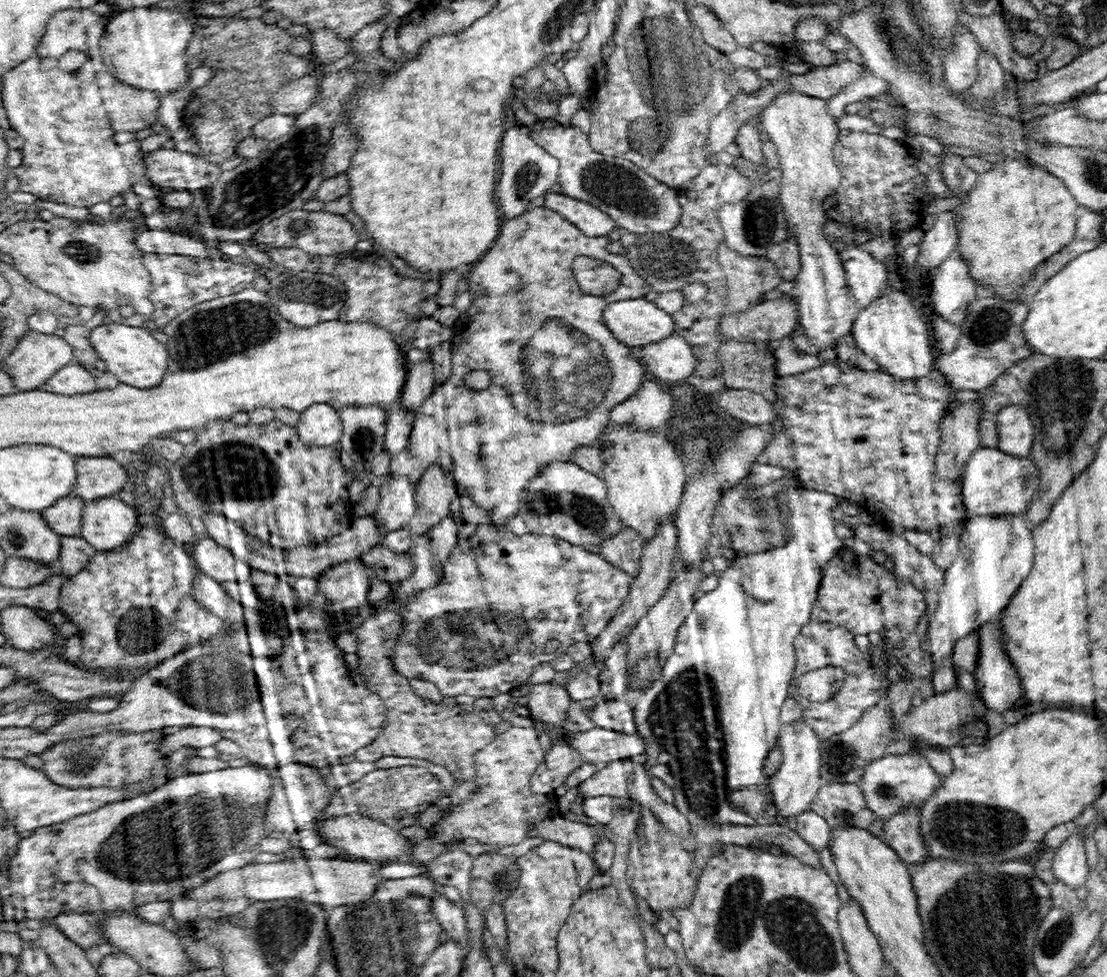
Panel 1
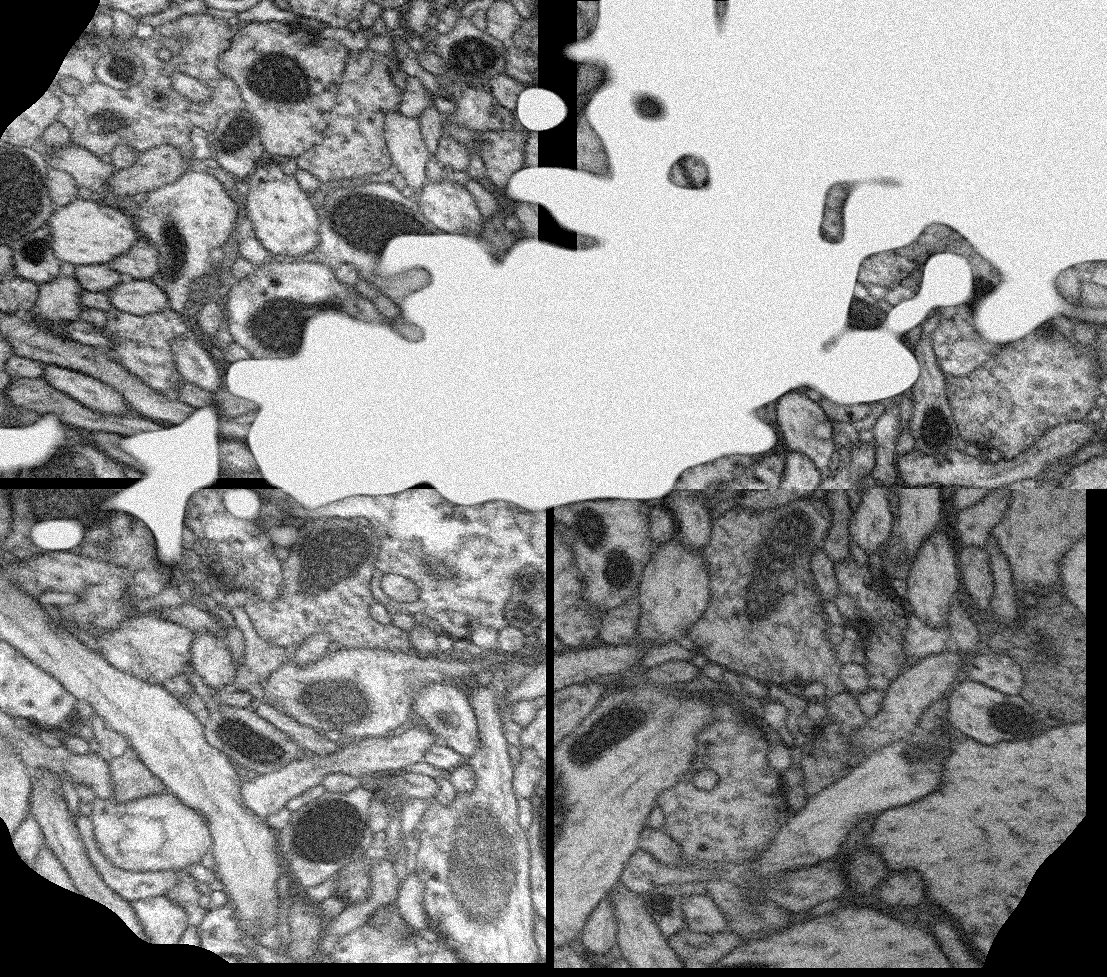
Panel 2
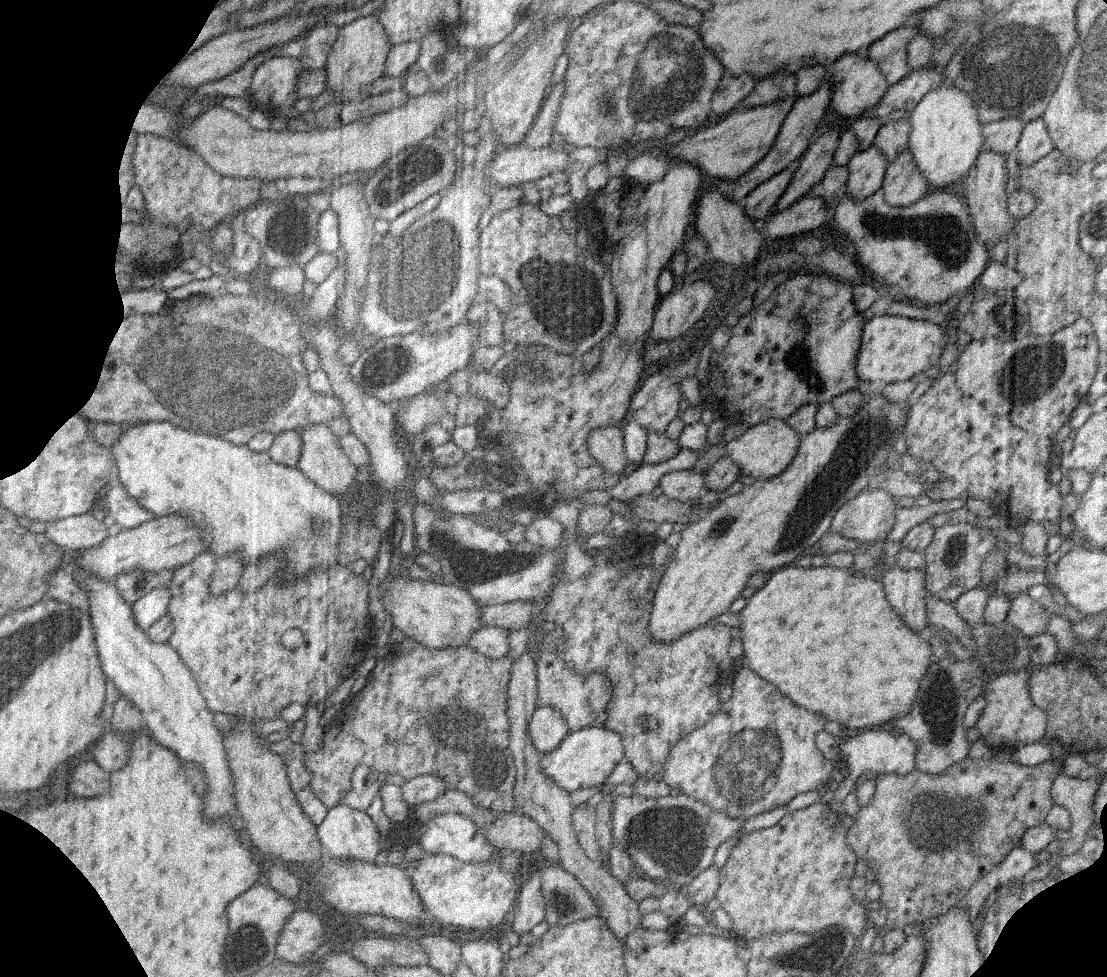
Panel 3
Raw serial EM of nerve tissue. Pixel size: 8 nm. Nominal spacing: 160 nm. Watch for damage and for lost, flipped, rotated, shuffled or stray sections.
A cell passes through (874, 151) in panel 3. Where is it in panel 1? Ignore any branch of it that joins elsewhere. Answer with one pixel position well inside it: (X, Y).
(103, 524)

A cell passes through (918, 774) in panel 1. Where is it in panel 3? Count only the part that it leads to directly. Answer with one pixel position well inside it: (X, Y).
(146, 610)

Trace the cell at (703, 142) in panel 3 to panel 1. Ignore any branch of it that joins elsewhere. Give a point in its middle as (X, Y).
(20, 625)

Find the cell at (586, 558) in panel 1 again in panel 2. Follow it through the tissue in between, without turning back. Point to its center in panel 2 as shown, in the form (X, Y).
(462, 550)

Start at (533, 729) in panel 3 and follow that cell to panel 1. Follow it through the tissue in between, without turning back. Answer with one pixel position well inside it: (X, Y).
(670, 359)

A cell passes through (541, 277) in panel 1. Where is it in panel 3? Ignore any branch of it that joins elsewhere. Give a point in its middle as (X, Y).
(662, 691)

